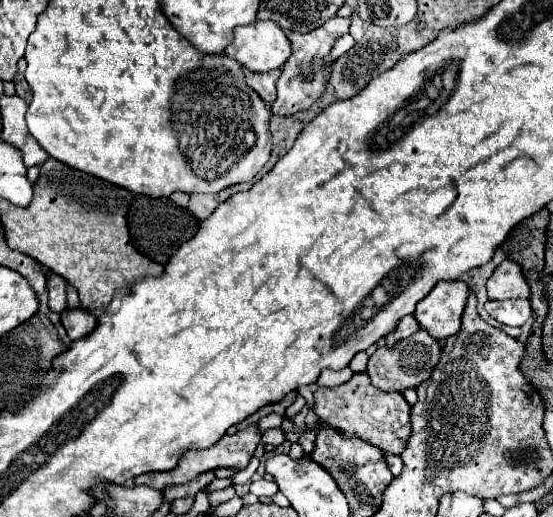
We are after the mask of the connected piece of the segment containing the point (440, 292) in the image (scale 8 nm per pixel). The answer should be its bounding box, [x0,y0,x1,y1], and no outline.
[416,281,468,339]

